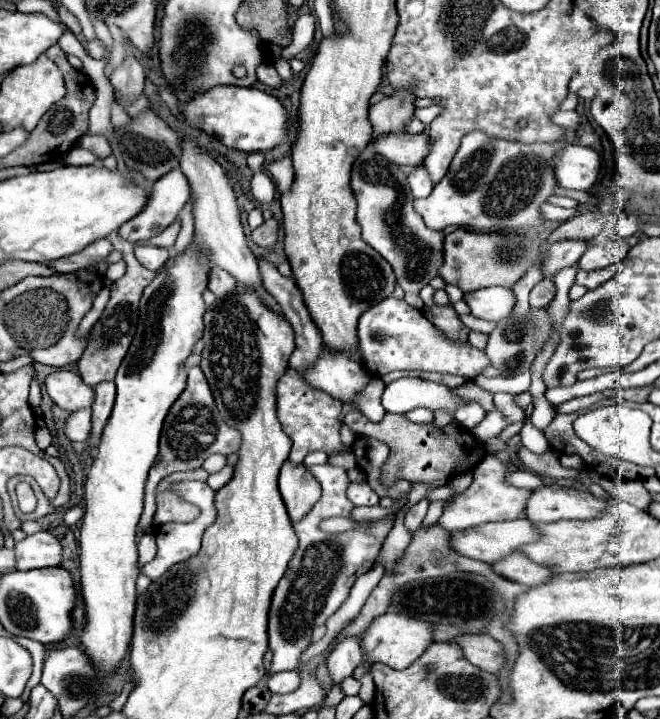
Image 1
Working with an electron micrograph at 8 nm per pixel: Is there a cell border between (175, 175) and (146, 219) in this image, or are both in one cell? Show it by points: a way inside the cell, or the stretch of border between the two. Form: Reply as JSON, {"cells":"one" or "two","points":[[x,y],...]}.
{"cells":"one","points":[[161,199]]}

